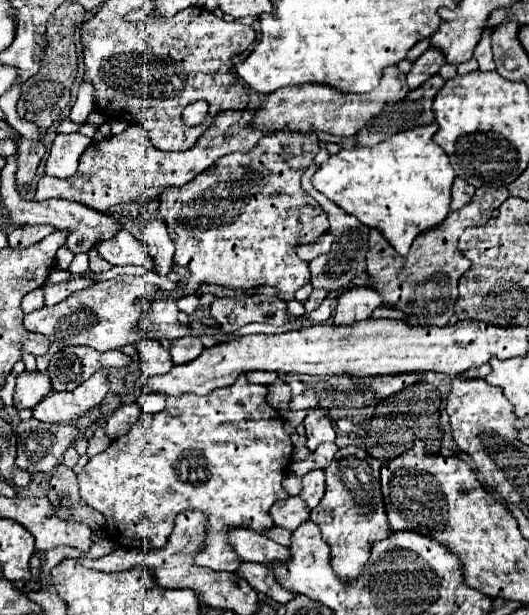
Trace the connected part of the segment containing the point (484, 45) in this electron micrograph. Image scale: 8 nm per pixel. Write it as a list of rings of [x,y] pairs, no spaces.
[[[485,30],[481,40],[479,40],[479,44],[477,44],[477,48],[475,48],[475,60],[479,62],[479,70],[495,70],[489,38],[491,38],[491,32]]]

